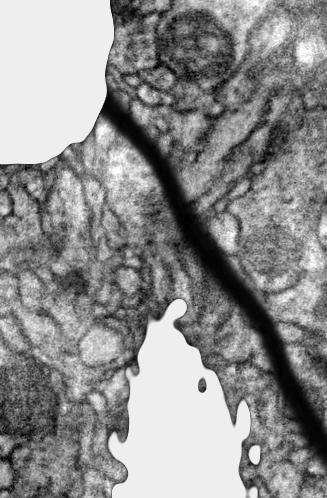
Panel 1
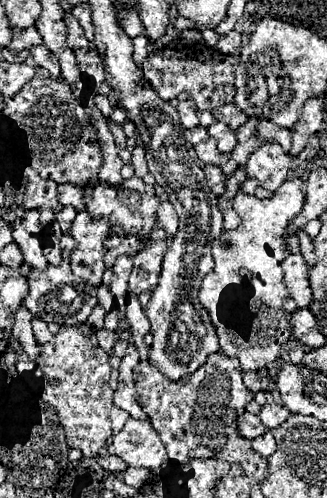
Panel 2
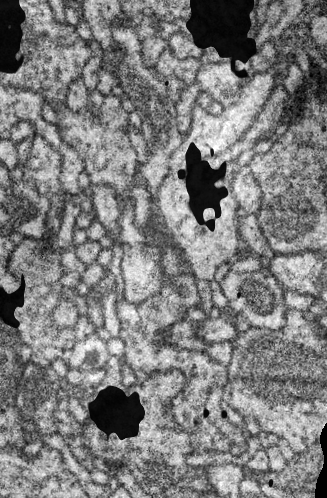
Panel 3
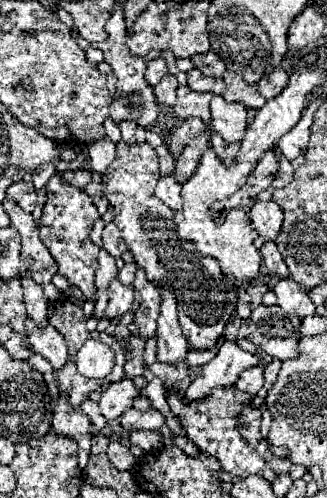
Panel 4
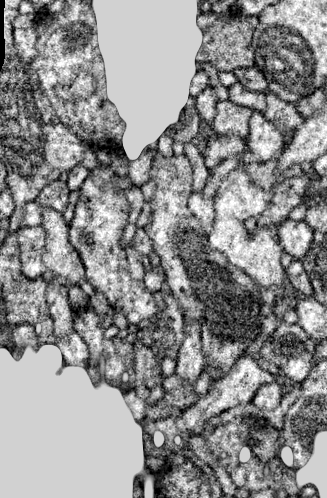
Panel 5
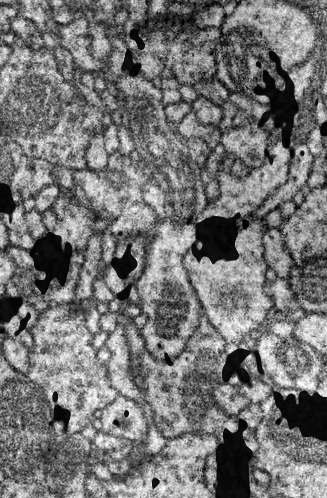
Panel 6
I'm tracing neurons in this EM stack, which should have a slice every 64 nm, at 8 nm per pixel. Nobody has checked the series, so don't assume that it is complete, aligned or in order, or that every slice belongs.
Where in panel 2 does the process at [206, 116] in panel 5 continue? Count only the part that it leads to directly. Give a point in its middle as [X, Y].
[196, 136]

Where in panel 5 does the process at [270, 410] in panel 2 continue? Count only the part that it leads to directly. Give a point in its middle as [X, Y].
[237, 388]

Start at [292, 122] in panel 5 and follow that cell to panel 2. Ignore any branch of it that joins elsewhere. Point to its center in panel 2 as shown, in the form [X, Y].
[255, 131]

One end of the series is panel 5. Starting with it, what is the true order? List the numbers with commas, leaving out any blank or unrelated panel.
5, 4, 1, 3, 6, 2

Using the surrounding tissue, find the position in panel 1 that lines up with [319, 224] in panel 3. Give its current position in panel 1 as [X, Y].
[310, 258]

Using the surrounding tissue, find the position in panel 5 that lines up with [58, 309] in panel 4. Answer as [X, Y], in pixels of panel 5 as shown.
[82, 312]

